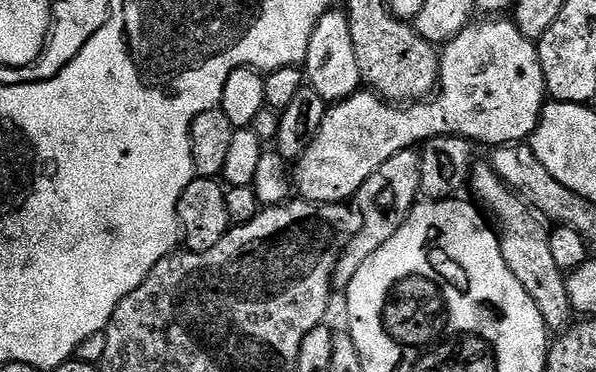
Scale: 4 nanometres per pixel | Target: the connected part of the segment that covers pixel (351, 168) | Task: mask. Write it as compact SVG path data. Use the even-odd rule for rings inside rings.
M487 17L482 21L484 23L472 21L456 39L442 44L439 57L439 85L437 94L434 97L410 105L392 105L380 95L375 94L374 91L360 89L354 95L350 95L345 101L330 104L325 117L321 121L321 129L317 129L317 137L313 137L313 145L309 145L309 149L305 149L303 156L294 164L293 187L296 192L299 190L297 192L298 198L304 199L306 203L346 204L348 201L354 200L356 193L361 189L361 185L365 185L365 181L369 181L370 175L381 165L385 165L385 161L389 161L389 157L393 157L393 153L410 151L426 143L428 139L436 139L442 135L457 135L471 140L472 144L475 145L484 143L487 149L504 147L507 143L522 143L530 140L531 136L535 134L535 130L539 127L539 118L543 115L543 108L549 99L547 86L545 85L545 73L541 69L541 61L539 60L538 46L532 40L527 39L525 33L521 33L521 29L517 29L517 25L510 18Z

